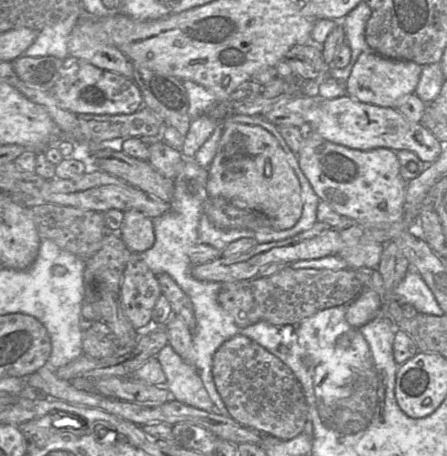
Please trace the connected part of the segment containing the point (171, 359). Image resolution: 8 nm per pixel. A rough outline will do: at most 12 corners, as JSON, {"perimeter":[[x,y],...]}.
{"perimeter":[[165,345],[155,356],[170,397],[221,415],[196,368]]}

